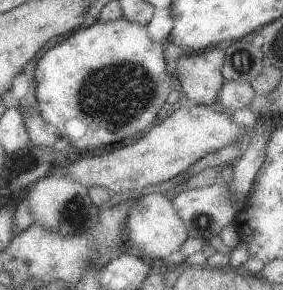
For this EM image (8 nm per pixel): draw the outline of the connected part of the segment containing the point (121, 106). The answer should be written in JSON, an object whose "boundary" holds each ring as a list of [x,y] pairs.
{"boundary":[[[121,18],[119,21],[97,22],[95,25],[89,26],[73,33],[72,36],[62,41],[59,45],[47,50],[37,61],[35,69],[35,80],[33,85],[37,89],[38,102],[47,123],[50,123],[60,133],[61,137],[71,139],[73,145],[77,149],[101,149],[107,145],[115,145],[119,141],[132,142],[140,135],[147,132],[153,125],[153,121],[159,117],[163,105],[167,103],[167,97],[173,91],[173,81],[167,69],[167,55],[165,57],[165,46],[155,41],[148,32],[148,25],[129,21],[127,18]]]}

